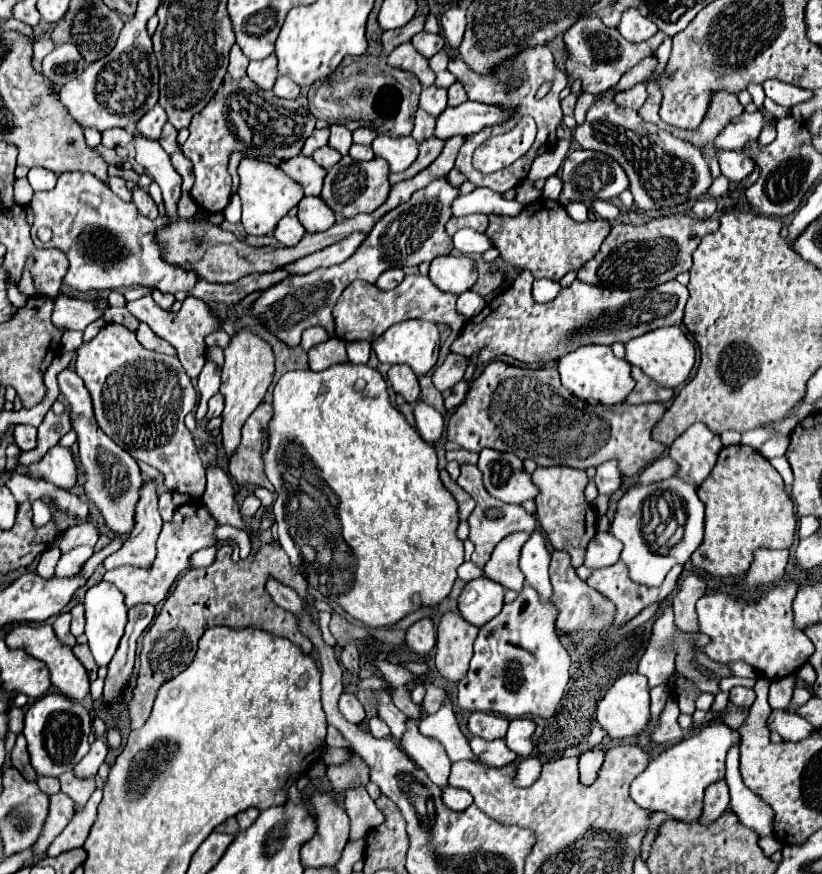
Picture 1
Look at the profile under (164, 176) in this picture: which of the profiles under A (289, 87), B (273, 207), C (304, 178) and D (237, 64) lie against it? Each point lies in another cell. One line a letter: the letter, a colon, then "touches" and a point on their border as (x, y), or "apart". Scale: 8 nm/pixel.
A: apart
B: apart
C: apart
D: apart

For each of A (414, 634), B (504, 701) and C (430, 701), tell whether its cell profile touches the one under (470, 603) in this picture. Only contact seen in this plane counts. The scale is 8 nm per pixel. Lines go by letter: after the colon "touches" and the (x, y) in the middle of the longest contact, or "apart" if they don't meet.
A: apart
B: touches (493, 616)
C: apart

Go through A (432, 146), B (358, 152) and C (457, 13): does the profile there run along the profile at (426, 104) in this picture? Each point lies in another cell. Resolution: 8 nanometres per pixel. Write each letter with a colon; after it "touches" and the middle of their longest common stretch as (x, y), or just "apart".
A: apart
B: apart
C: apart

